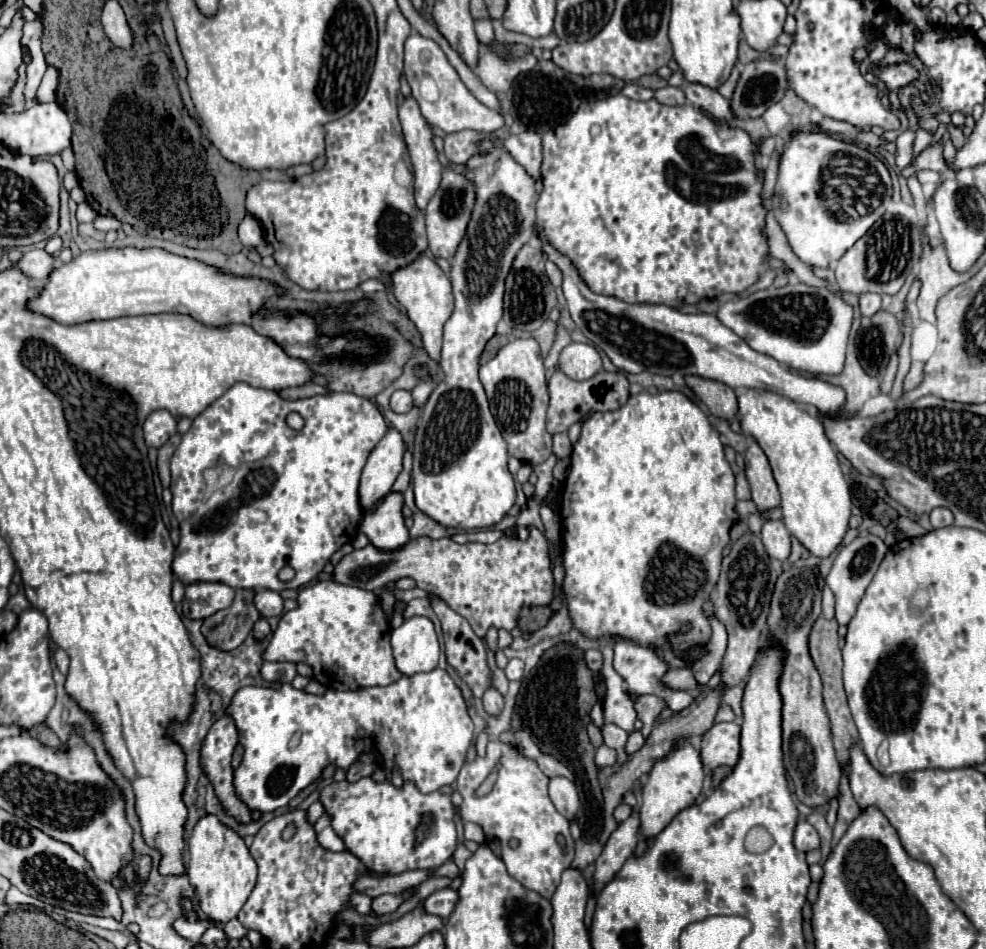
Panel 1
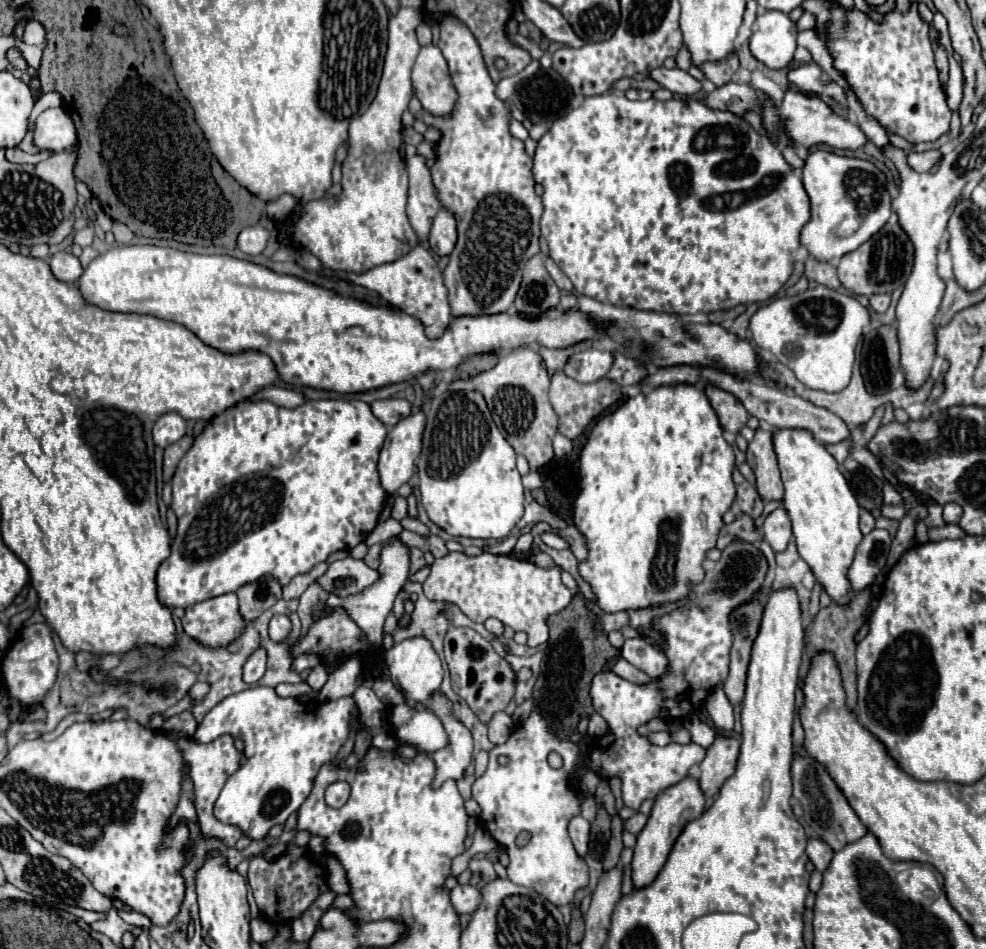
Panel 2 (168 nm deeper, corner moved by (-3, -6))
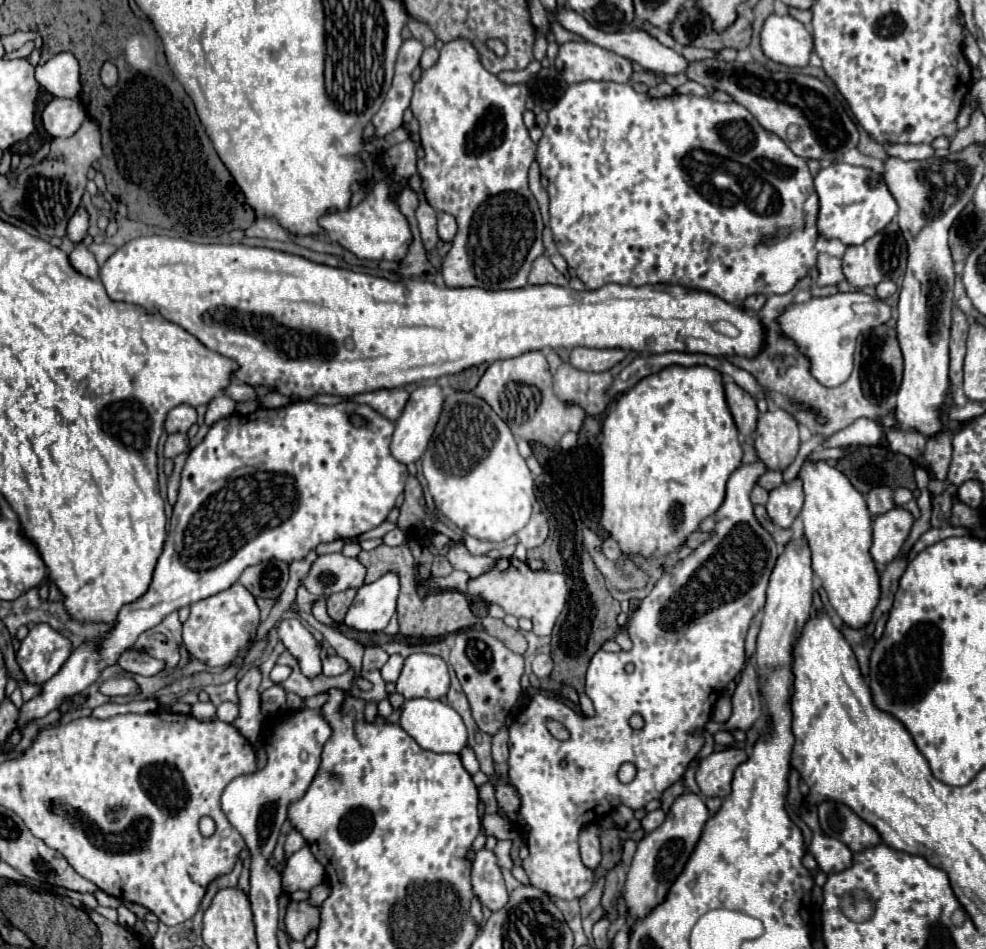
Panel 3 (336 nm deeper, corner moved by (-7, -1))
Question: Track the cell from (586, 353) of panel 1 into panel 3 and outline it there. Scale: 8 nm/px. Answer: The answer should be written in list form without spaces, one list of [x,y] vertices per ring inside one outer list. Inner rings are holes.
[[[575,347],[571,351],[571,365],[581,371],[609,371],[619,361],[623,361],[627,353],[623,349],[589,349],[589,347]]]

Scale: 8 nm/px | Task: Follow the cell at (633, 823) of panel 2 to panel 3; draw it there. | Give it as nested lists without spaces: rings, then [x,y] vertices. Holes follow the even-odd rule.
[[[657,809],[657,811],[651,811],[651,813],[641,821],[641,825],[643,825],[643,829],[649,833],[649,831],[657,829],[663,821],[665,821],[665,811],[663,811],[663,809]]]

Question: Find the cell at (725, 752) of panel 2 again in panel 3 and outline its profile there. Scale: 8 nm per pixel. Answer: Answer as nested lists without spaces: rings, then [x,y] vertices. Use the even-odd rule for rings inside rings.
[[[729,747],[705,757],[697,769],[697,785],[703,797],[725,799],[731,793],[731,781],[735,769],[747,761],[747,753],[737,747]]]

